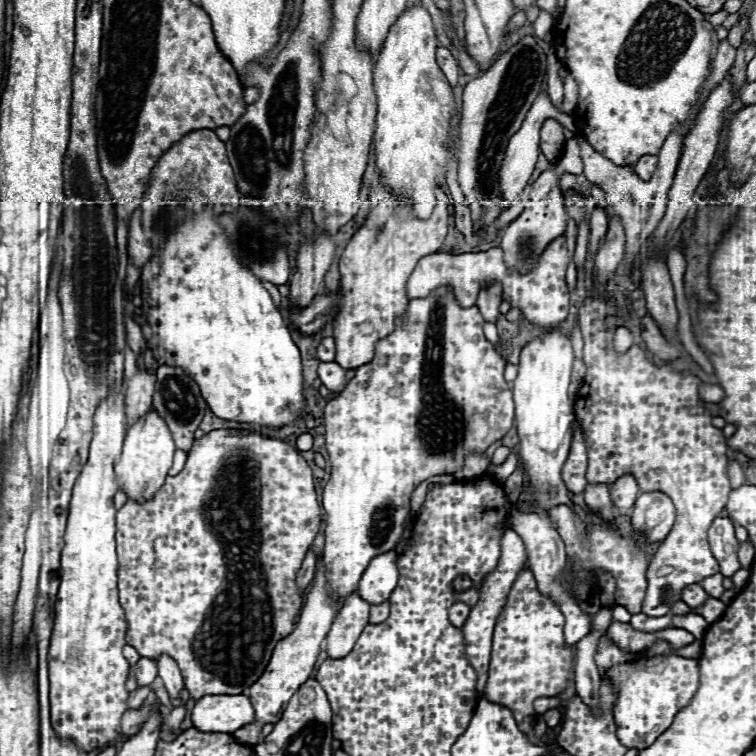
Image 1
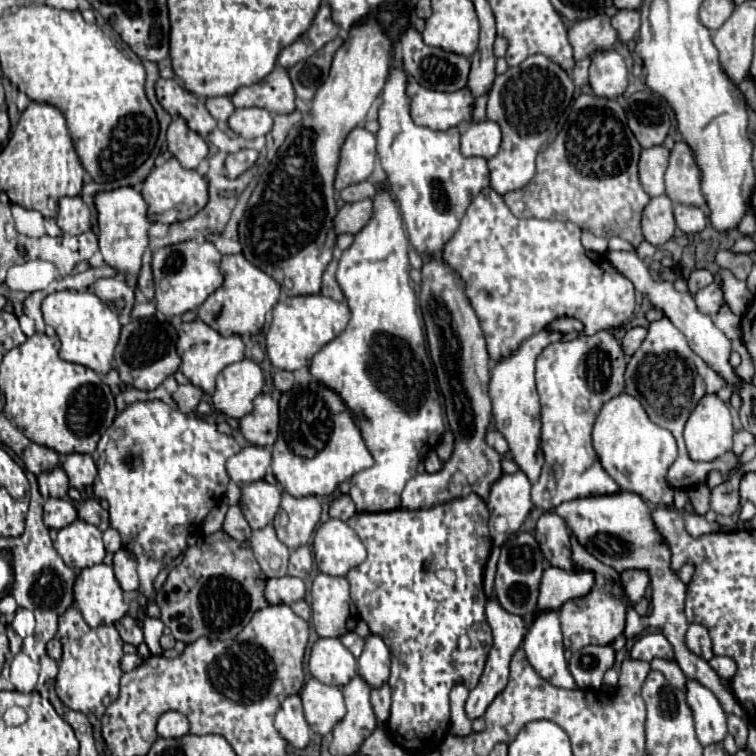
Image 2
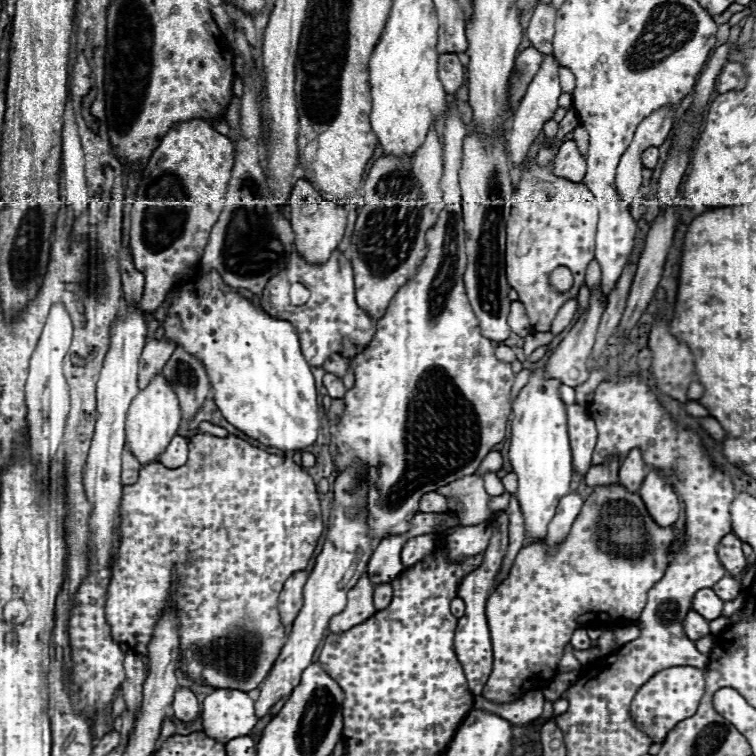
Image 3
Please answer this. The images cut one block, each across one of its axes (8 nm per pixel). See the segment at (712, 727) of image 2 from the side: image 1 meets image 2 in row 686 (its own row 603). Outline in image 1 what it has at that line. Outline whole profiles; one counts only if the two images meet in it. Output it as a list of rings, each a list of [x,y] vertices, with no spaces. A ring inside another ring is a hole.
[[[698,584],[686,586],[686,588],[682,590],[682,600],[684,600],[690,608],[704,606],[704,604],[706,604],[706,598],[710,598],[710,596],[708,596],[708,594],[702,590],[702,586],[698,586]]]

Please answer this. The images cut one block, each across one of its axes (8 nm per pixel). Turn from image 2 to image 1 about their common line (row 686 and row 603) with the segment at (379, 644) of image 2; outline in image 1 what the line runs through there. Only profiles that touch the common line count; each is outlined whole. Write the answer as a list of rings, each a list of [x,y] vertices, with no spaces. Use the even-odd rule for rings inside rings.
[[[394,550],[380,554],[370,562],[370,566],[364,570],[360,582],[358,582],[358,592],[360,596],[370,602],[378,604],[390,598],[392,590],[396,588],[398,582],[398,566],[396,566],[398,554]]]

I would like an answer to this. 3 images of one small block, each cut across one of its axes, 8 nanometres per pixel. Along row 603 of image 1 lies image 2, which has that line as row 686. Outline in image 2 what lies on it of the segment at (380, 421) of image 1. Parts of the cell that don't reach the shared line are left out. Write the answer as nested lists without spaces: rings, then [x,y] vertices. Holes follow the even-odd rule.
[[[318,638],[308,660],[310,674],[330,686],[346,686],[356,674],[356,658],[340,638]]]

